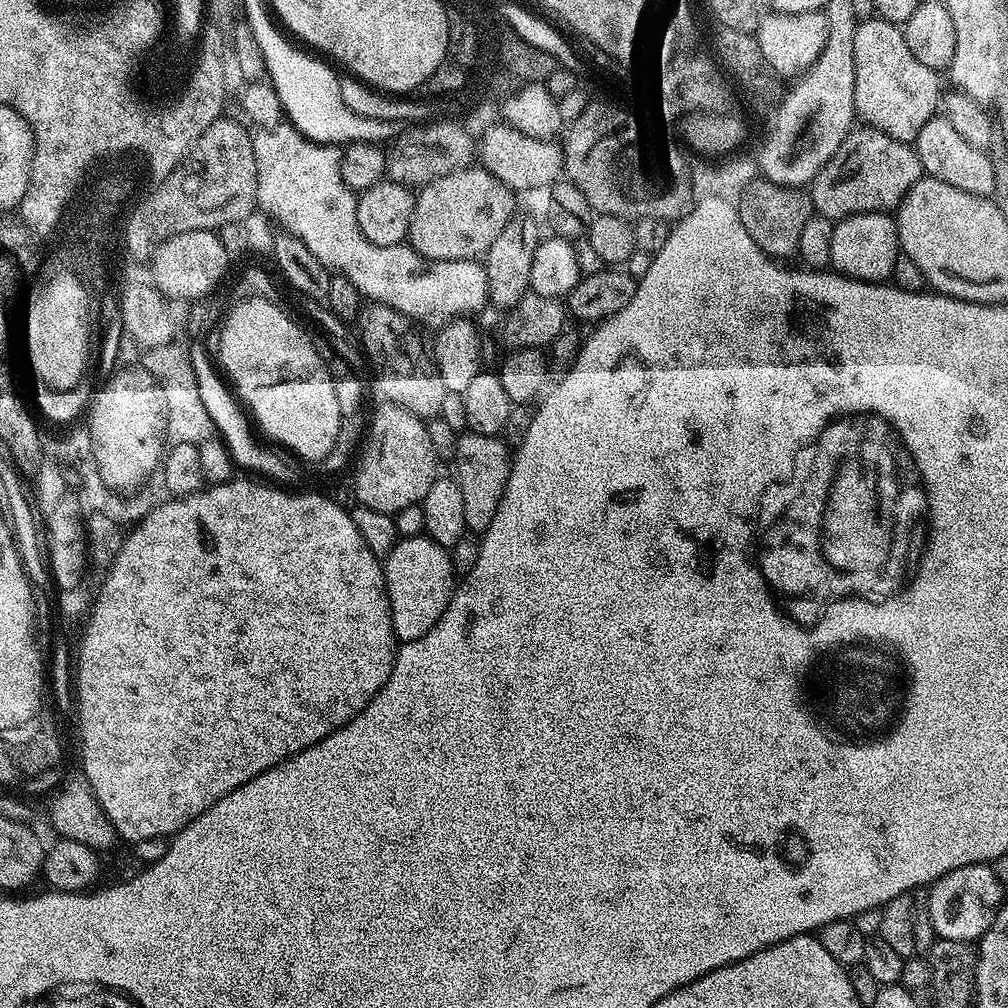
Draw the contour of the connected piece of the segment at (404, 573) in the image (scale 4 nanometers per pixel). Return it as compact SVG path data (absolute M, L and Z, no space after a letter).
M427 534L418 536L406 536L397 539L394 550L383 557L384 585L388 588L388 601L392 611L392 629L397 641L407 642L422 638L442 618L446 606L452 601L452 593L458 583L457 573L452 567L452 553L433 540Z

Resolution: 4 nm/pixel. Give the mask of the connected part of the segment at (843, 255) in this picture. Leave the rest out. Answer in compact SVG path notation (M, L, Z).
M863 212L837 220L832 225L831 267L841 276L866 280L869 284L887 281L894 270L894 262L898 262L901 255L896 222L887 212Z

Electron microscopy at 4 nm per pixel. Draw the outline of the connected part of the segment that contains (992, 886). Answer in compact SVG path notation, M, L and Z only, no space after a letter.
M971 864L950 870L950 874L927 889L933 933L941 940L979 941L994 922L1001 907L1000 892L1002 886L988 864Z

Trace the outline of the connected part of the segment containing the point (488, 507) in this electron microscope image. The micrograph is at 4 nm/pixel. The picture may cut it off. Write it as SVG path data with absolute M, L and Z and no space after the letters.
M465 431L456 440L455 464L454 474L462 490L465 527L471 533L482 534L497 513L498 503L501 502L508 481L511 468L509 449L499 437Z

